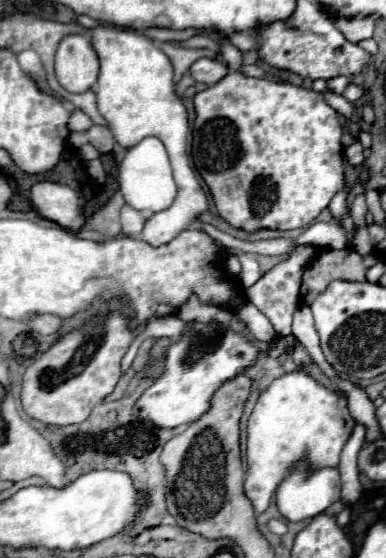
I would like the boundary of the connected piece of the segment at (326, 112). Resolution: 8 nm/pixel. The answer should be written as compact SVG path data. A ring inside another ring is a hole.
M229 71L221 81L211 85L209 89L195 95L195 127L193 127L193 161L201 177L211 189L215 207L219 215L231 223L233 227L245 229L245 231L259 231L259 229L297 229L307 227L313 223L313 219L329 205L331 197L343 189L345 185L345 171L343 171L343 145L341 145L341 125L337 121L337 111L333 111L331 105L323 99L321 93L305 87L295 87L289 83L277 83L269 79L255 79L247 77L241 71Z

